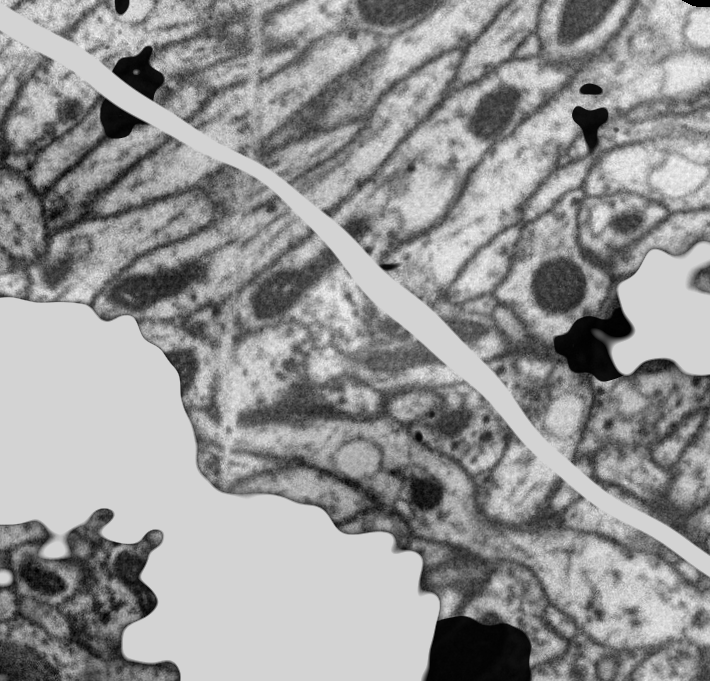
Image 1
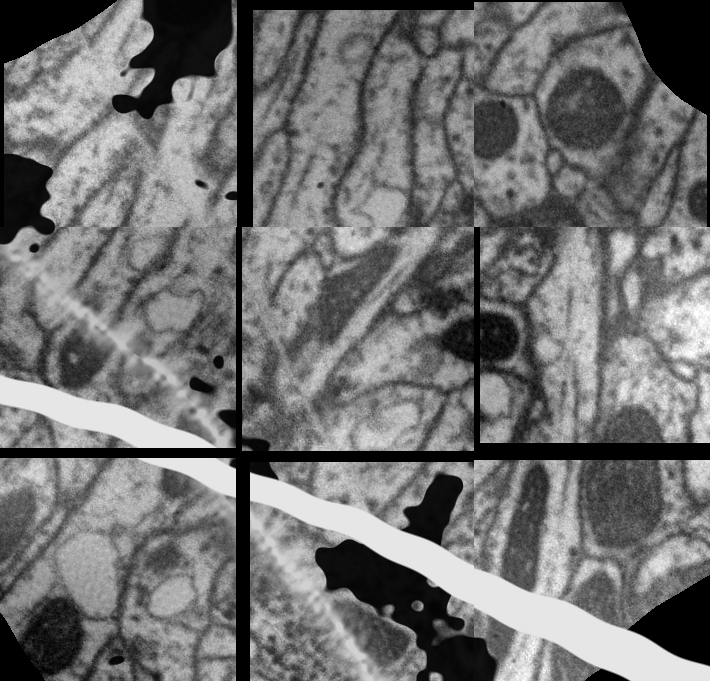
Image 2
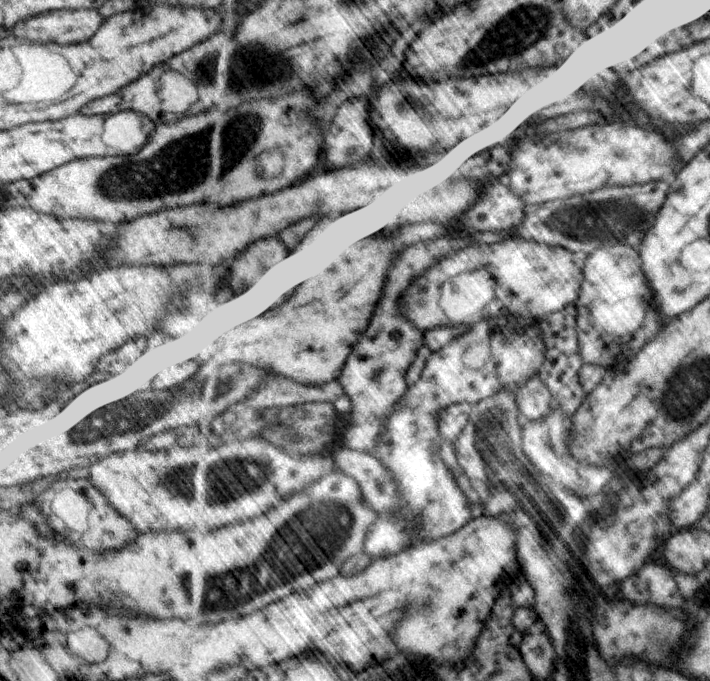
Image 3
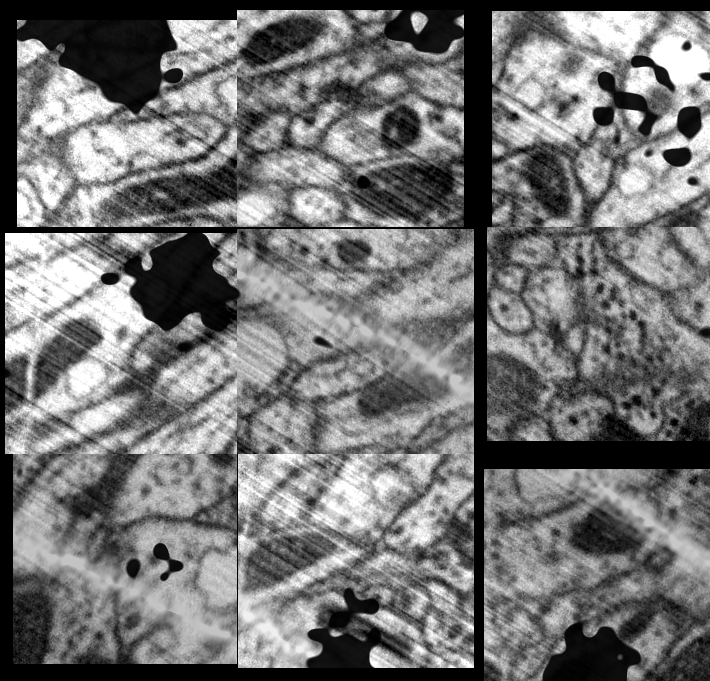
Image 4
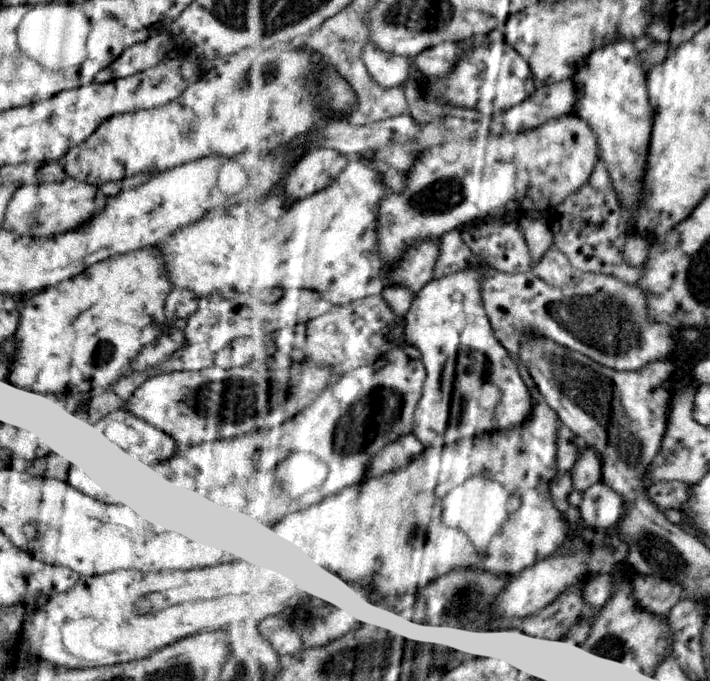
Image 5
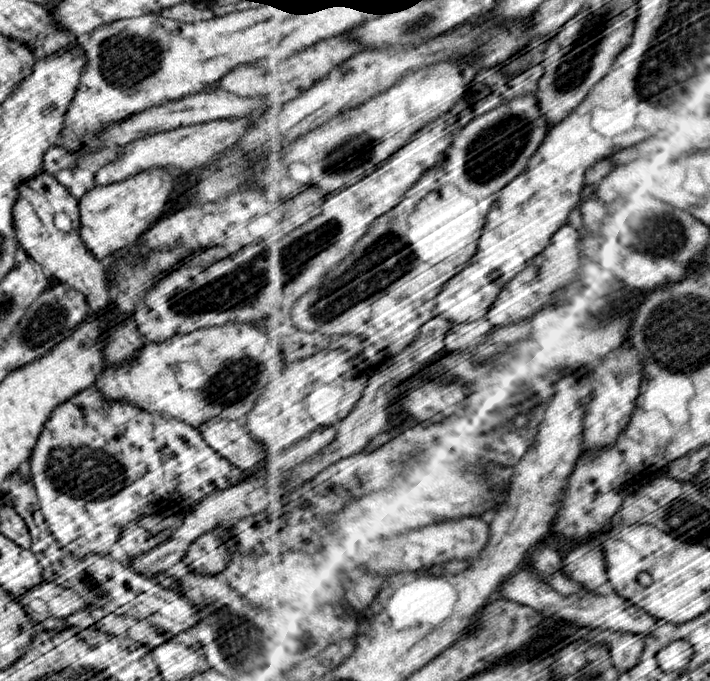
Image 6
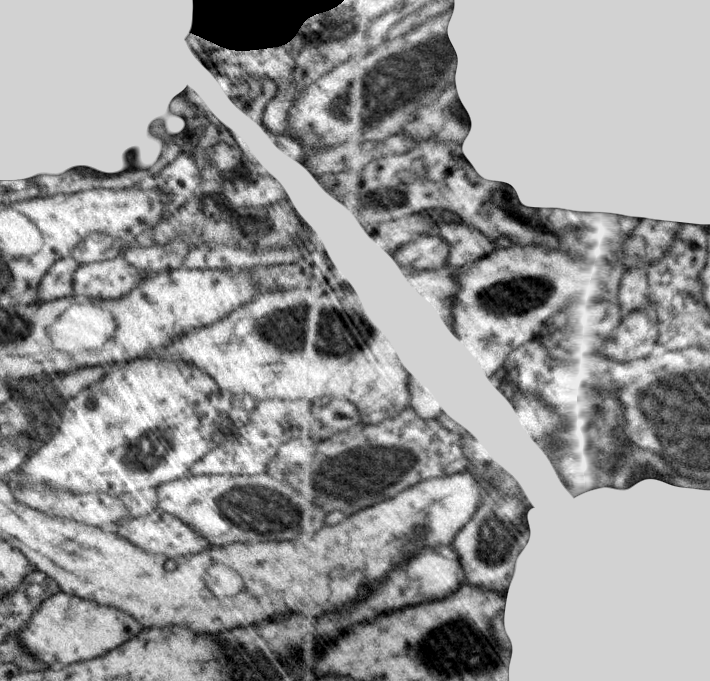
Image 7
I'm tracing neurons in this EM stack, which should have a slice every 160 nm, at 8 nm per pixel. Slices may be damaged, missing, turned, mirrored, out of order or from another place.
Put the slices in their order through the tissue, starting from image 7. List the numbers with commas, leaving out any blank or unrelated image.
7, 5, 3, 4, 2, 1, 6

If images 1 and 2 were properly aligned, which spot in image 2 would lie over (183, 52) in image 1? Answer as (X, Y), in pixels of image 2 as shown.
(54, 138)

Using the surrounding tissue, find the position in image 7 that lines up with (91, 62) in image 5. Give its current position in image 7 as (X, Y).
(171, 153)

